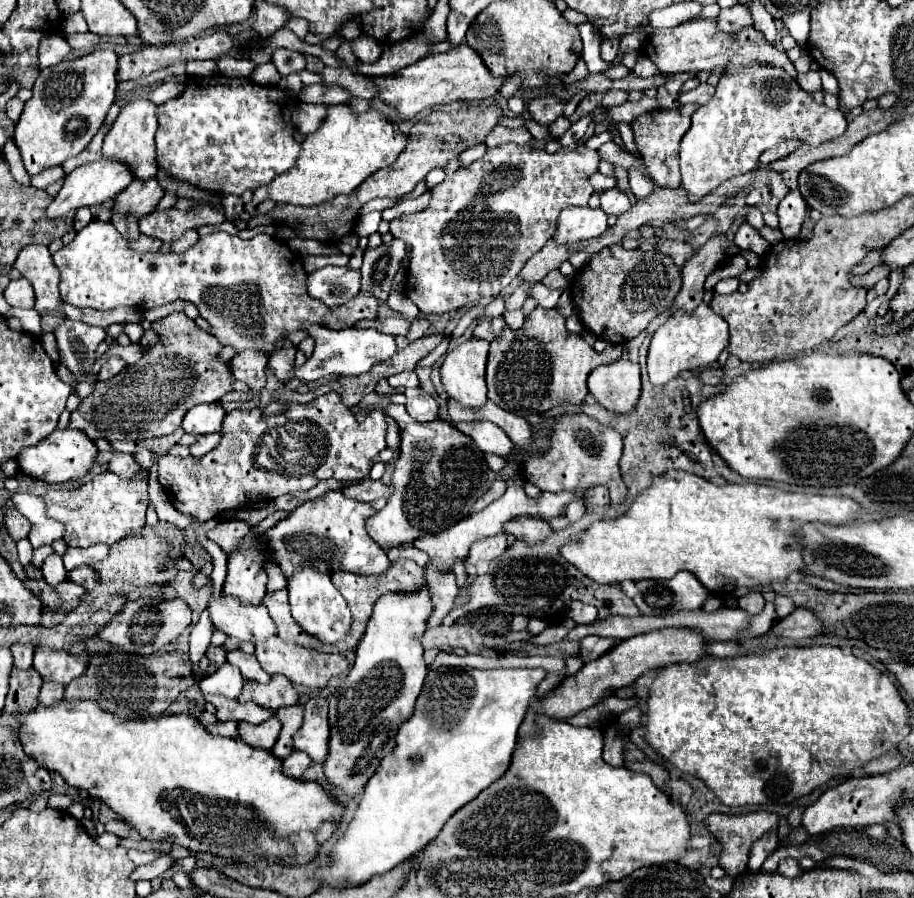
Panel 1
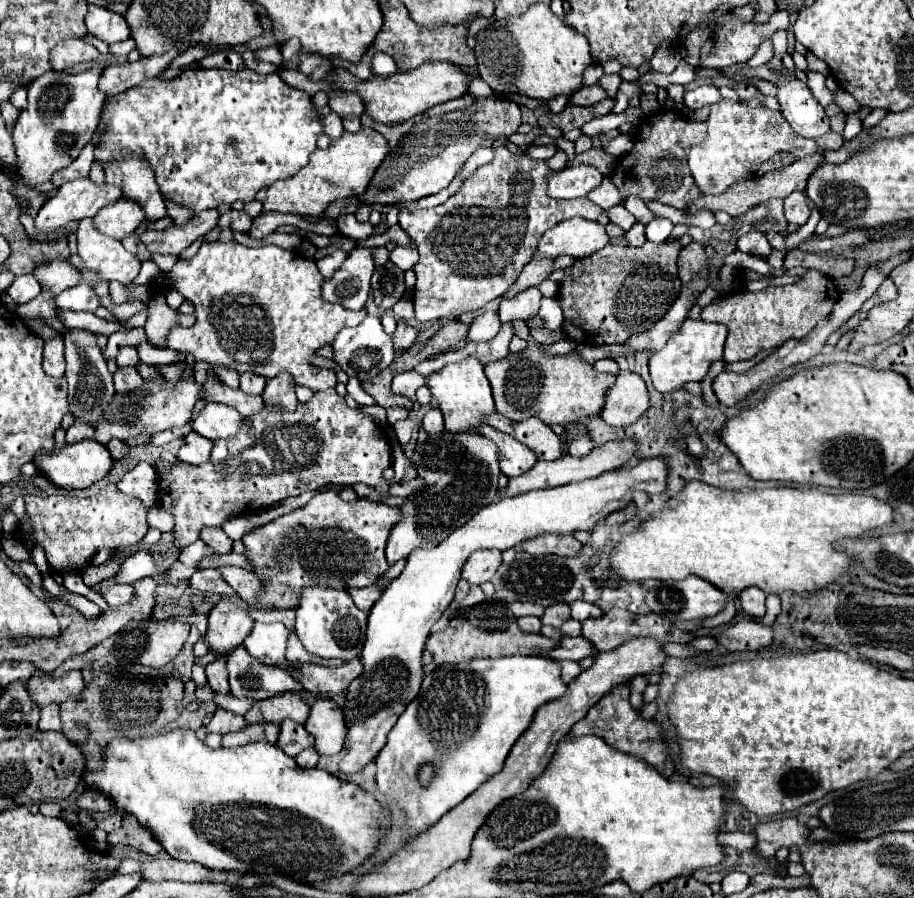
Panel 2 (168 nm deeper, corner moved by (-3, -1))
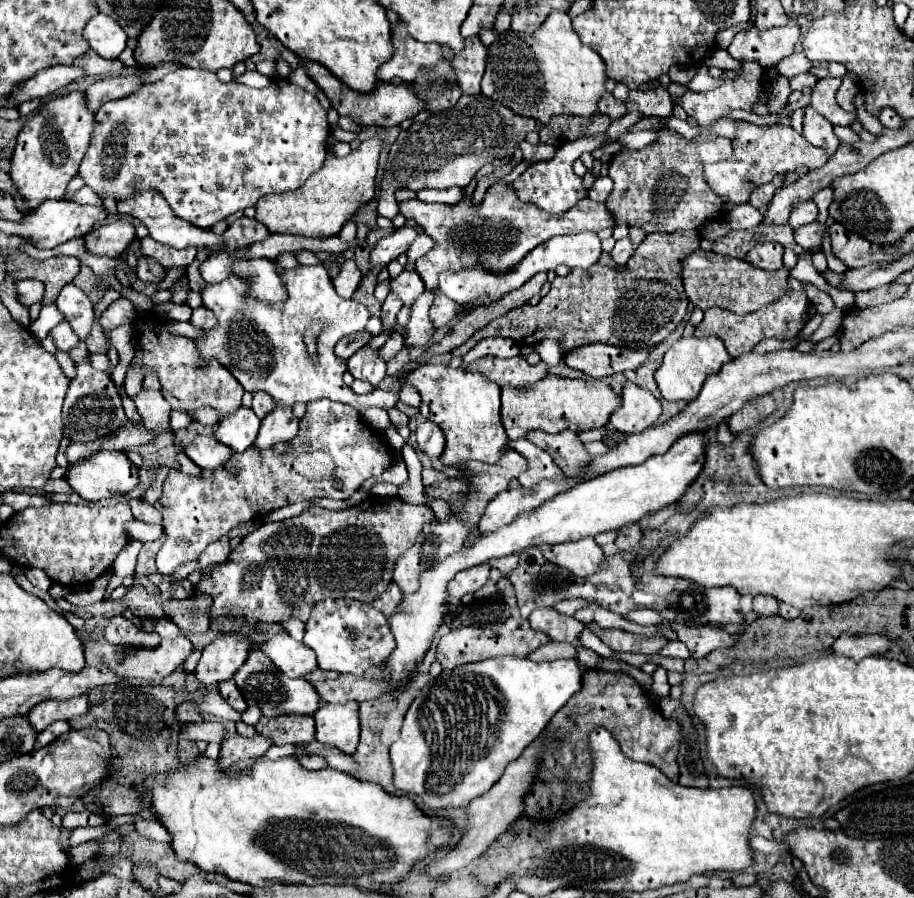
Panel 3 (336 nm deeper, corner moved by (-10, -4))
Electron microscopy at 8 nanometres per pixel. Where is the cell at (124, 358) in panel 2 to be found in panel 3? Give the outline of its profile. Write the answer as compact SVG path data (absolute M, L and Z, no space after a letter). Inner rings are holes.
M130 366L128 374L126 374L126 382L124 382L124 390L130 398L134 398L142 390L142 380L144 380L144 374Z

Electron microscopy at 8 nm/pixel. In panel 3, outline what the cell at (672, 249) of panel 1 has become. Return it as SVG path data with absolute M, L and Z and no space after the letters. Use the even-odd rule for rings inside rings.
M696 250L692 252L684 264L682 264L682 280L684 290L694 306L700 310L708 308L724 308L734 314L752 314L762 306L772 304L772 300L778 300L784 290L788 290L788 270L780 268L776 272L766 272L760 268L754 268L738 258L728 258L722 254Z

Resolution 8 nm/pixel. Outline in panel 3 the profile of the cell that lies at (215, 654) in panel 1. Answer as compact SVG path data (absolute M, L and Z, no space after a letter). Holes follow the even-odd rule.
M234 680L222 682L222 684L218 686L218 690L220 690L222 698L224 698L224 700L234 708L234 710L238 710L238 712L244 712L244 710L246 710L246 702L244 702L242 694L238 692L238 688L236 688Z

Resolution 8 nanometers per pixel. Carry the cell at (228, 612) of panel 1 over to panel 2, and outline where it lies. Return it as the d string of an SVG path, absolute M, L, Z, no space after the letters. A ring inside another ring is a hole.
M283 623L269 625L253 625L251 633L245 637L243 647L251 657L257 657L265 665L275 665L285 659L285 643L287 643L287 627Z

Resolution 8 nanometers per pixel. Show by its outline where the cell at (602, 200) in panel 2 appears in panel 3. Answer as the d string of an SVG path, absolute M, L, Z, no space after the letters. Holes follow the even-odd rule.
M598 176L588 190L588 198L596 202L604 202L610 192L612 192L612 180L608 176Z

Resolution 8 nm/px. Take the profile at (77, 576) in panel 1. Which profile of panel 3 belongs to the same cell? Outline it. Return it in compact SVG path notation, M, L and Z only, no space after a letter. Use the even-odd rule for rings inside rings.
M158 620L156 624L154 624L154 628L156 628L156 632L160 634L160 638L176 638L176 636L182 636L182 632L178 630L178 626L172 622L172 620Z

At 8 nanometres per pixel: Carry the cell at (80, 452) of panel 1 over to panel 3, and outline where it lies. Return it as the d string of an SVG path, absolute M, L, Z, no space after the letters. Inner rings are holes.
M96 452L94 456L68 466L68 474L66 480L70 482L70 486L88 502L98 502L98 500L106 500L112 498L114 494L126 494L130 492L136 484L138 484L138 468L128 460L128 456L124 452Z

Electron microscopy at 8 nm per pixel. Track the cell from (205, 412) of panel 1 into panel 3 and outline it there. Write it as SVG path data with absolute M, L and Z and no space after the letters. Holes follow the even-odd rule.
M238 408L236 414L224 418L218 424L216 440L228 444L234 452L244 452L250 448L258 436L260 418L250 408Z

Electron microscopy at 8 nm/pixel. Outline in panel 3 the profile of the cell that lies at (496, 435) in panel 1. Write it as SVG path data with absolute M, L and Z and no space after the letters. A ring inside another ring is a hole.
M526 438L510 440L508 446L528 458L528 470L518 478L524 488L532 488L532 484L538 484L540 480L560 480L562 470L554 464L552 456L546 450L534 446Z

